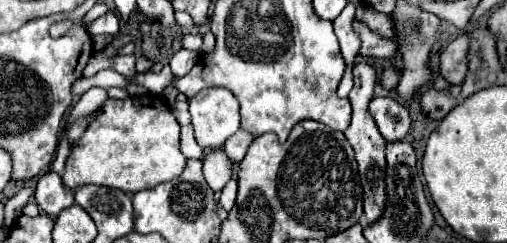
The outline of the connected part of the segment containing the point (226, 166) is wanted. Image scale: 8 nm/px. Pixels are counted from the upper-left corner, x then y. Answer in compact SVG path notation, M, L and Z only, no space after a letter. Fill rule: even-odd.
M214 150L204 158L204 178L208 182L208 186L218 192L224 188L224 184L232 178L232 162L228 160L226 152Z

